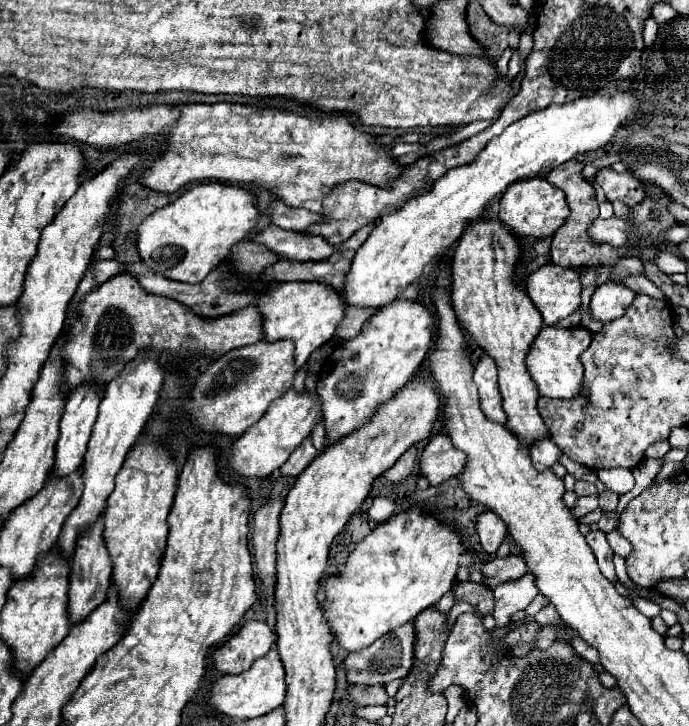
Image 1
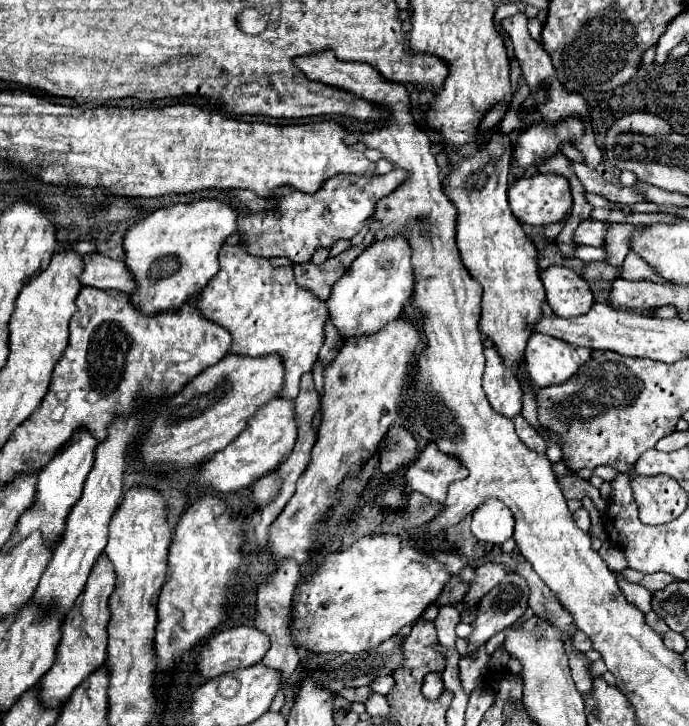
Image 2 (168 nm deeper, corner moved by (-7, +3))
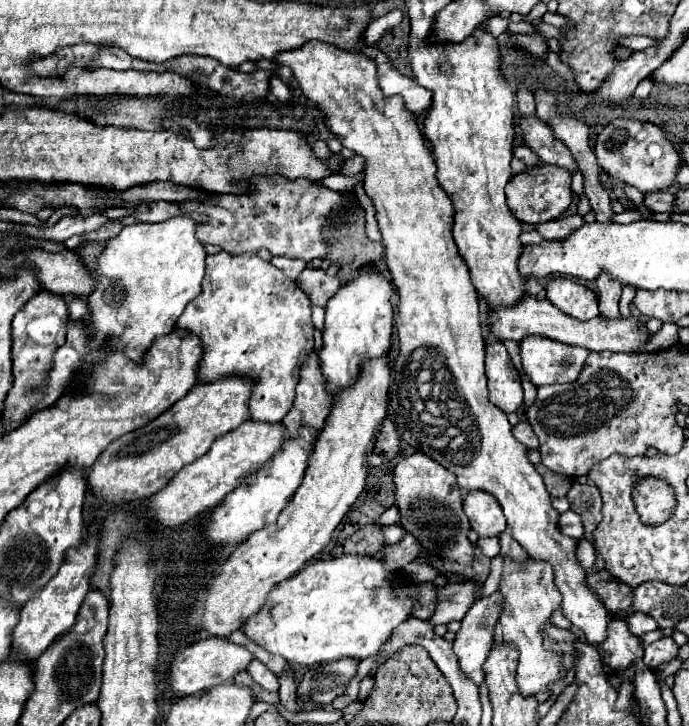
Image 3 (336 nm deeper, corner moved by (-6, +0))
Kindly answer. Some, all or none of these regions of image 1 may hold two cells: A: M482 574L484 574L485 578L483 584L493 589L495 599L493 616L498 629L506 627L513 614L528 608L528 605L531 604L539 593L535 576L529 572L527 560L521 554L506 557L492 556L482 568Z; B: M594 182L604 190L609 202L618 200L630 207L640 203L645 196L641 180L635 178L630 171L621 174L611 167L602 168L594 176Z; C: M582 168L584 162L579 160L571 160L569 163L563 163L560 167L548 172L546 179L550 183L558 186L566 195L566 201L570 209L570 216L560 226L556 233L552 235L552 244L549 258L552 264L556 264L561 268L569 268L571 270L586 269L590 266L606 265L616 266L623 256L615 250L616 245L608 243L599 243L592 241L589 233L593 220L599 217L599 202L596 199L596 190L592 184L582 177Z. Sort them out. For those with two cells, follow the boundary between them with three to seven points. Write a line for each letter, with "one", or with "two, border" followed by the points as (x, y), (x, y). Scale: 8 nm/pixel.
A: two, border (528, 572), (516, 579), (504, 581), (493, 589)
B: one
C: one

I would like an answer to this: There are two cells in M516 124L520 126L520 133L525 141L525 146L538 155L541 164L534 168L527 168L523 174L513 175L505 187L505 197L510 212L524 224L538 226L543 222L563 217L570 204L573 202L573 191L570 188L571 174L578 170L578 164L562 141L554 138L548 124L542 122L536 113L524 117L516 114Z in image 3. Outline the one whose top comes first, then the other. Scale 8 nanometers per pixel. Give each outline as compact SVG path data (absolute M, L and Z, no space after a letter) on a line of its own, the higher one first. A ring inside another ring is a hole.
M536 113L528 117L516 114L515 120L516 124L520 126L525 146L530 147L531 151L538 155L541 163L563 168L571 174L579 169L574 155L562 141L554 138L550 126L542 122Z
M543 163L527 169L523 174L513 175L506 184L505 197L510 212L520 223L534 226L563 217L573 202L573 191L570 188L571 172Z

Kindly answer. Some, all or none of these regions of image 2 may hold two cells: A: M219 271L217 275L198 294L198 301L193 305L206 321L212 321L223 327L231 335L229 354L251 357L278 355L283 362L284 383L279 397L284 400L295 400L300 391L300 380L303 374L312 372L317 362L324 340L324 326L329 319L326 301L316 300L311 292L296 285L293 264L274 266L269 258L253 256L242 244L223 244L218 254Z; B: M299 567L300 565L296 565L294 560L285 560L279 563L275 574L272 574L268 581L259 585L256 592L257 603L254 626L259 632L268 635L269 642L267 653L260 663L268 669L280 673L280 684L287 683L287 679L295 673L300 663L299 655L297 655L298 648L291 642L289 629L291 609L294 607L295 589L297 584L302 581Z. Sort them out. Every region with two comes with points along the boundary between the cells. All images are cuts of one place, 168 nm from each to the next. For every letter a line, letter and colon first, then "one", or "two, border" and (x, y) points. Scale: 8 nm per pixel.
A: one
B: one

